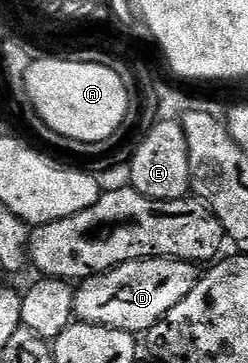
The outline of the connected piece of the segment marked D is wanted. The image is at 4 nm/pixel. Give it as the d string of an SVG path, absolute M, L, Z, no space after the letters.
M140 258L134 262L125 262L106 274L96 274L93 278L84 279L73 295L73 313L80 321L127 330L137 336L140 335L140 330L141 333L148 332L155 323L163 320L163 316L167 316L167 312L171 312L171 308L175 308L179 300L187 297L191 288L195 288L201 275L202 271L194 263L178 258Z

